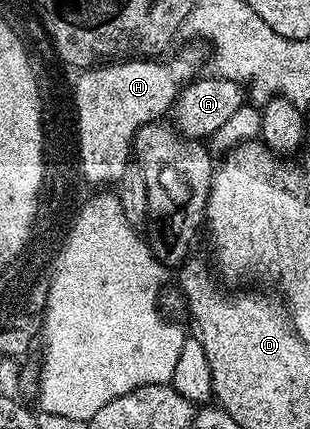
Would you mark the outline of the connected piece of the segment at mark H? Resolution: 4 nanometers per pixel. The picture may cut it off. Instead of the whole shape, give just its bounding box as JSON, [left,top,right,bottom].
[75,50,201,188]

